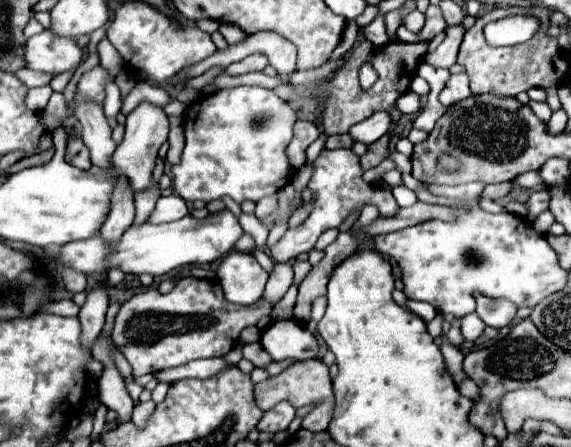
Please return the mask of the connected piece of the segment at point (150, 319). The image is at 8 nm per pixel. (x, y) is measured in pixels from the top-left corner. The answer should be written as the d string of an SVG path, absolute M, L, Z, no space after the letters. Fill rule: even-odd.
M181 278L177 286L161 294L147 290L127 300L115 316L115 330L111 334L117 350L131 362L133 378L143 374L157 374L165 368L183 366L197 358L225 356L239 340L239 332L255 326L261 316L271 314L273 304L259 300L253 306L231 304L223 298L217 280Z

